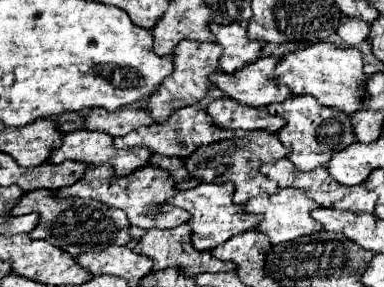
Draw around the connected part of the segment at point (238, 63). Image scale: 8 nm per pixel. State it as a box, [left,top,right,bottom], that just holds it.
[210,23,262,73]

